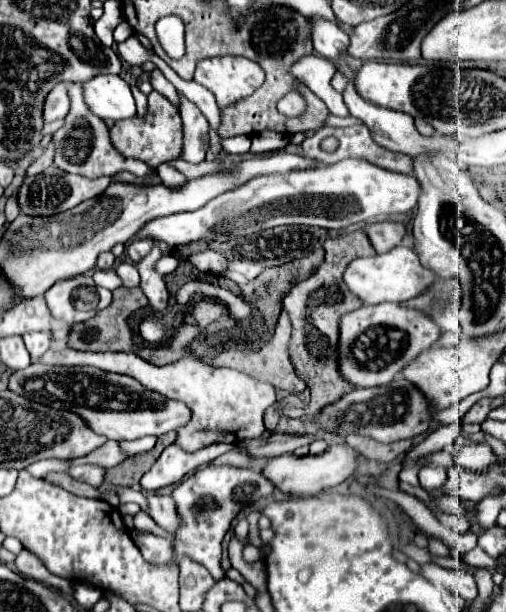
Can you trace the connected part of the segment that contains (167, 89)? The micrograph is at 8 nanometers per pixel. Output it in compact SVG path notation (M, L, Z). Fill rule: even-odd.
M154 68L154 70L150 72L150 84L152 84L154 90L158 90L160 94L164 94L172 104L178 106L178 94L176 94L176 88L164 78L164 74L162 74L158 68Z

